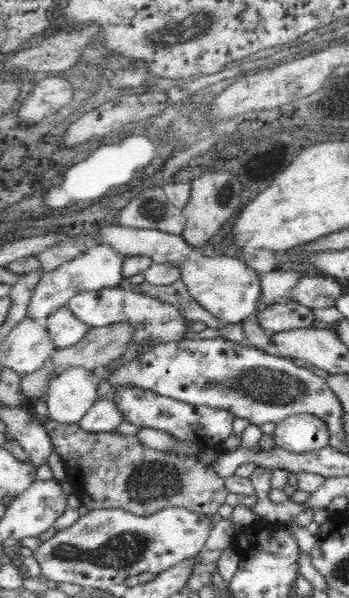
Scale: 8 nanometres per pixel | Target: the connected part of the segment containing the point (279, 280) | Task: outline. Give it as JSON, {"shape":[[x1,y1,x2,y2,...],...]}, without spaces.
{"shape":[[278,270,262,273,261,280,261,300,253,318,267,306,276,304,277,302,287,301,292,299,292,289,300,282,300,279,305,276,304,273,299,273,293,270]]}

